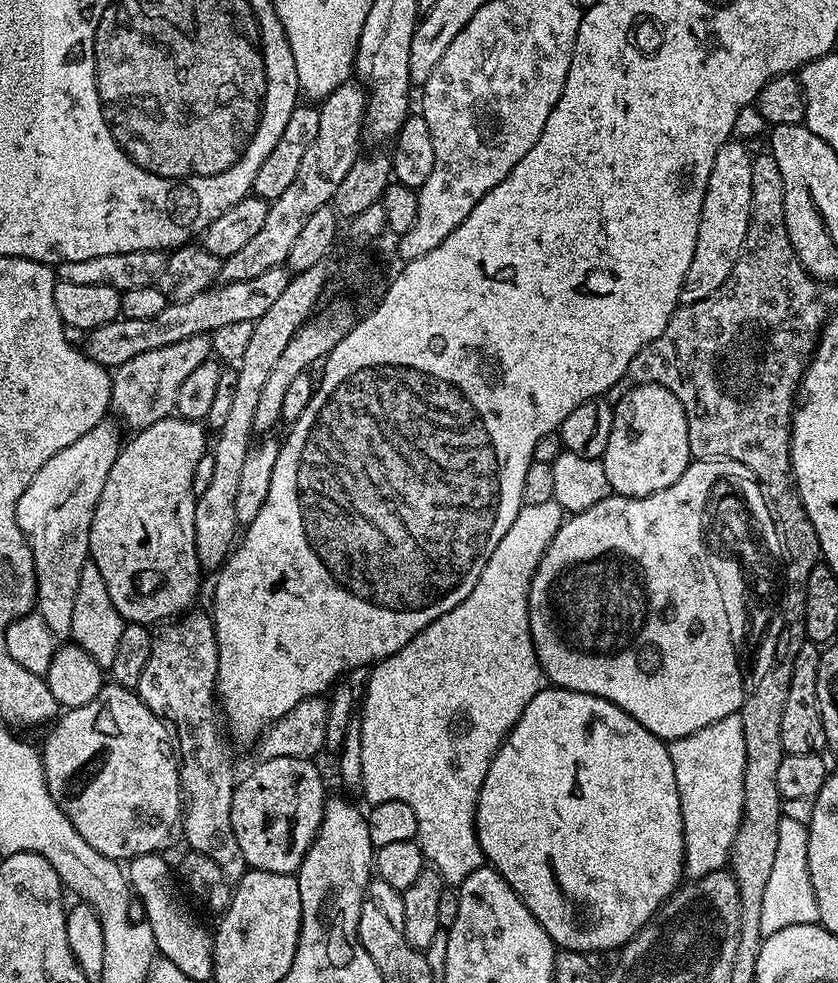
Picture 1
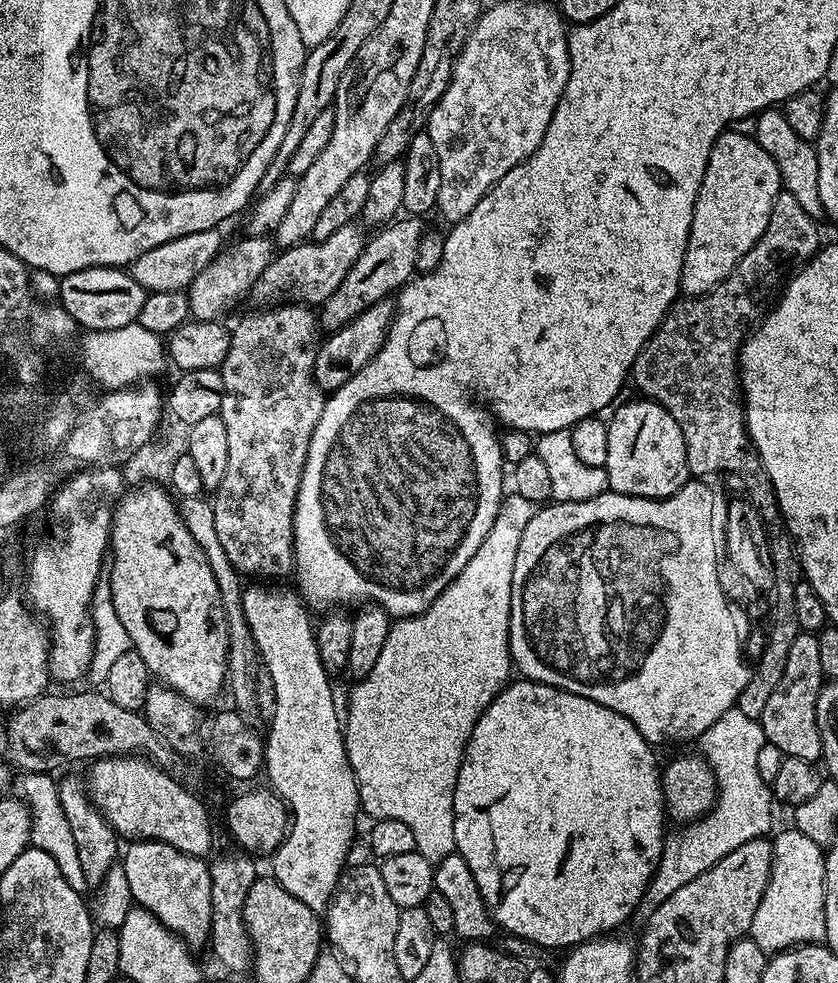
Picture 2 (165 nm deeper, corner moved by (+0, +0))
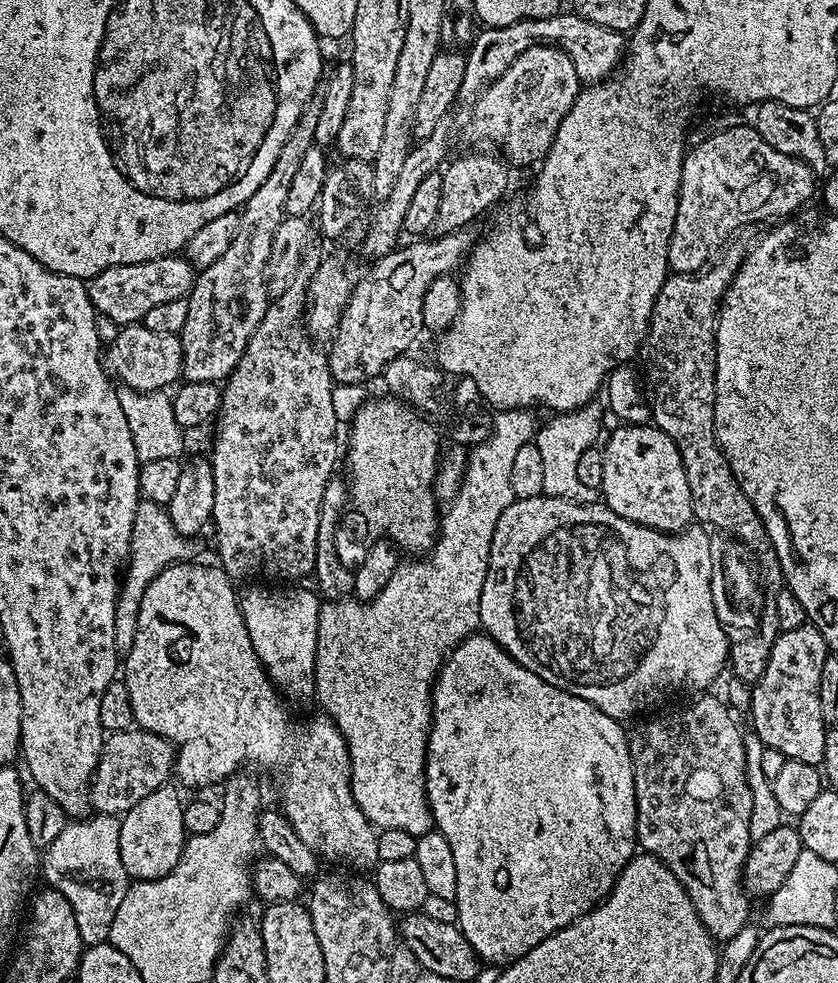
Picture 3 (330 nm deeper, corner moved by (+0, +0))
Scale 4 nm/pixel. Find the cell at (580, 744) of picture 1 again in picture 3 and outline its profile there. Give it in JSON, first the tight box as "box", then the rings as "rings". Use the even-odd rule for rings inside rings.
{"box":[424,634,637,965],"rings":[[[487,634],[468,636],[448,653],[432,686],[432,728],[428,731],[424,785],[435,831],[450,842],[450,850],[454,854],[454,866],[458,873],[456,924],[485,965],[513,964],[534,950],[538,942],[570,926],[579,916],[601,904],[612,892],[618,874],[622,874],[624,867],[637,855],[634,766],[628,745],[630,736],[627,731],[624,733],[624,727],[621,721],[610,718],[610,714],[586,702],[586,698],[578,698],[578,694],[550,686],[550,682],[538,678],[538,674],[526,670],[526,666],[518,663],[497,640]]]}

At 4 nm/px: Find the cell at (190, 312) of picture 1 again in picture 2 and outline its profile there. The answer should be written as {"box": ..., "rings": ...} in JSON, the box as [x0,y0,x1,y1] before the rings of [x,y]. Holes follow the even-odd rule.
{"box":[250,222,365,306],"rings":[[[353,222],[342,226],[342,230],[330,234],[330,238],[325,240],[312,240],[283,249],[270,261],[266,270],[262,270],[250,293],[251,299],[256,299],[260,306],[279,305],[286,297],[296,302],[321,306],[327,302],[330,294],[334,294],[334,290],[338,290],[338,286],[342,286],[342,278],[346,278],[346,274],[350,274],[350,266],[358,262],[365,243],[365,229],[359,223]]]}

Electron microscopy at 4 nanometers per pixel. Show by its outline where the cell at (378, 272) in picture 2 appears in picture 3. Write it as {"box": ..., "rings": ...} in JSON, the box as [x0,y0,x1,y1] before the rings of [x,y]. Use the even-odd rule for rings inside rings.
{"box":[432,152,509,236],"rings":[[[468,152],[465,156],[458,156],[442,172],[442,199],[438,201],[438,218],[432,227],[436,236],[467,229],[472,226],[468,224],[474,223],[487,208],[495,209],[505,199],[509,165],[499,155],[496,157],[488,152]]]}

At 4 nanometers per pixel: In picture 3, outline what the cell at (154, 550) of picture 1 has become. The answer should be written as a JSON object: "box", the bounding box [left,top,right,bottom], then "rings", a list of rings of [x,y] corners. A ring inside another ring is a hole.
{"box":[122,563,380,874],"rings":[[[172,563],[165,566],[153,578],[150,586],[146,586],[146,590],[140,595],[138,630],[134,634],[134,646],[122,660],[122,679],[130,694],[133,721],[143,731],[153,732],[171,742],[176,753],[174,776],[181,785],[189,784],[192,788],[204,788],[207,784],[217,783],[216,785],[219,785],[245,766],[252,766],[248,764],[257,764],[262,771],[269,772],[276,779],[276,784],[280,787],[280,800],[284,803],[282,811],[288,817],[290,826],[294,826],[298,838],[302,838],[302,842],[306,842],[306,846],[310,846],[310,850],[315,852],[321,861],[329,860],[332,864],[345,864],[348,867],[345,869],[355,870],[360,874],[371,873],[380,863],[378,842],[376,841],[378,832],[374,825],[368,821],[366,814],[362,814],[362,810],[358,810],[358,802],[354,802],[352,783],[350,782],[350,754],[344,736],[336,729],[336,723],[323,714],[312,716],[309,720],[292,721],[287,706],[283,704],[285,701],[282,699],[281,693],[272,683],[272,679],[269,678],[258,654],[254,654],[254,645],[250,643],[250,634],[246,634],[246,622],[240,613],[238,592],[235,592],[232,587],[234,587],[233,581],[220,566],[211,568],[208,564]]]}

